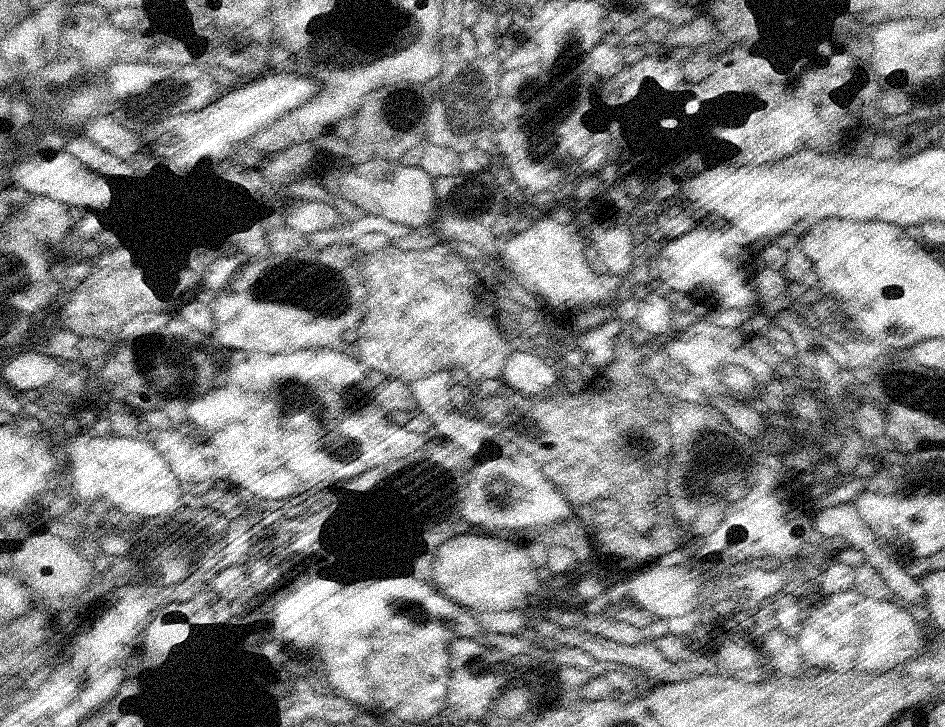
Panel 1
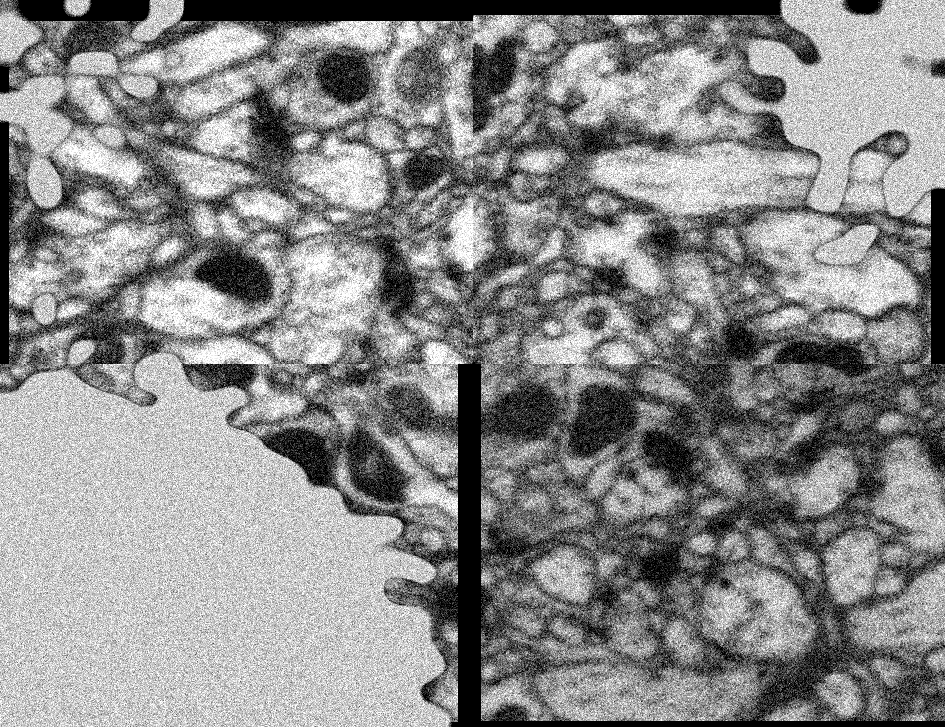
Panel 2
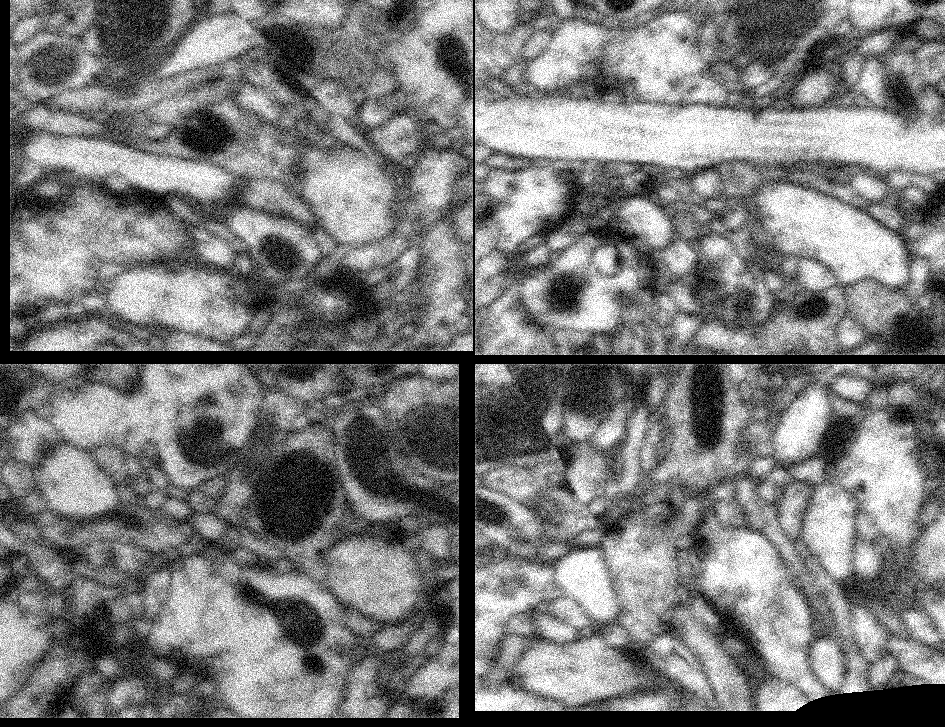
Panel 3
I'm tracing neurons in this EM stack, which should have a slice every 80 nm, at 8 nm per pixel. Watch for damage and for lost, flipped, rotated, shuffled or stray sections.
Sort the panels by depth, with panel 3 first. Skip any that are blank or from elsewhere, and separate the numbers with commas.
3, 2, 1

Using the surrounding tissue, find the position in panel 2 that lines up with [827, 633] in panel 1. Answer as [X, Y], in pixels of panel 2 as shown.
[722, 608]

